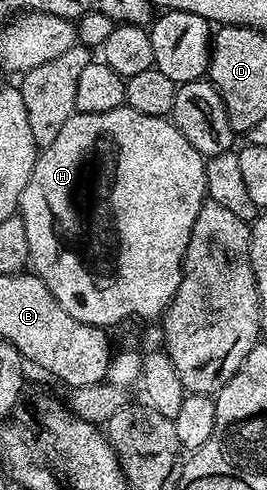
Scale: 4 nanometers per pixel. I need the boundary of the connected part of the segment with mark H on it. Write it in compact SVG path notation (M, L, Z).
M126 104L118 106L113 112L97 112L96 114L80 114L76 112L73 116L69 116L69 120L65 120L65 125L61 128L61 133L53 140L53 144L42 147L38 151L35 159L35 167L29 176L29 184L25 184L25 192L21 192L19 197L18 217L22 218L25 224L25 237L29 240L29 266L35 275L45 284L45 288L49 288L49 292L53 292L53 296L57 300L57 304L61 304L61 308L65 308L65 312L69 312L69 316L73 316L73 320L81 320L90 326L100 328L112 328L119 321L126 318L138 318L146 320L146 318L162 319L163 314L167 310L167 305L173 300L173 296L177 292L177 288L183 279L183 257L187 251L189 244L189 236L193 232L193 224L197 220L197 212L201 212L203 203L208 201L207 181L205 180L205 168L207 163L204 155L197 152L197 148L193 148L193 144L189 144L189 140L185 140L185 136L181 136L181 132L167 118L158 118L157 116L145 116L145 112L137 112L133 108L129 108Z

